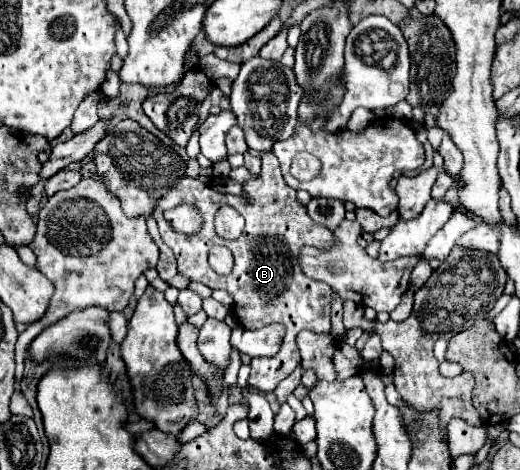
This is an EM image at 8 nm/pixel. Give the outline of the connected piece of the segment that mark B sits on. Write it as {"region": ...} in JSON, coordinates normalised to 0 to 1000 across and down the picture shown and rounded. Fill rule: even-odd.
{"region":[[[523,326],[504,330],[504,368],[496,381],[477,385],[469,394],[469,406],[485,419],[485,436],[477,436],[465,419],[454,415],[427,415],[423,406],[412,406],[404,389],[388,389],[369,377],[350,377],[346,389],[335,398],[335,423],[308,423],[304,445],[296,453],[308,500],[315,517],[335,534],[342,551],[342,581],[365,589],[369,598],[385,598],[400,606],[404,615],[435,615],[450,636],[450,666],[465,696],[473,700],[500,700],[519,687],[538,687],[550,700],[546,713],[546,738],[527,760],[492,760],[485,764],[481,781],[481,806],[477,819],[500,828],[500,832],[527,832],[531,819],[554,802],[565,781],[573,777],[573,734],[569,713],[585,700],[604,709],[627,709],[635,704],[635,640],[638,640],[638,615],[627,602],[592,594],[573,560],[573,534],[581,521],[600,526],[635,526],[642,517],[638,491],[600,491],[608,479],[604,466],[588,453],[588,440],[569,423],[569,406],[550,394],[538,368],[535,338]],[[342,436],[365,436],[381,445],[392,479],[373,500],[354,500],[335,491],[335,483],[315,466],[312,449],[335,445]],[[431,436],[454,440],[454,449],[473,466],[477,487],[469,487],[465,504],[450,513],[431,513],[412,491],[412,457]],[[412,521],[431,521],[450,543],[450,577],[435,589],[415,585],[400,564],[400,534]]]}

